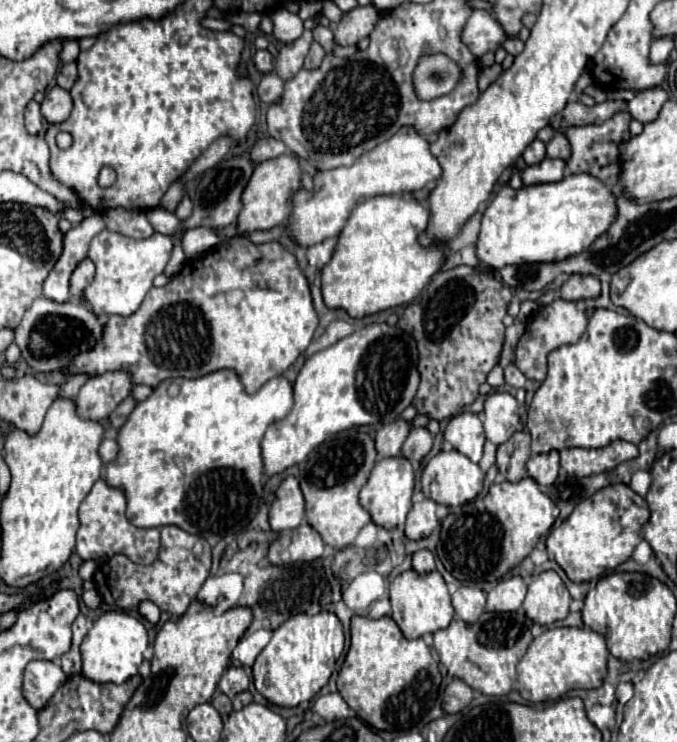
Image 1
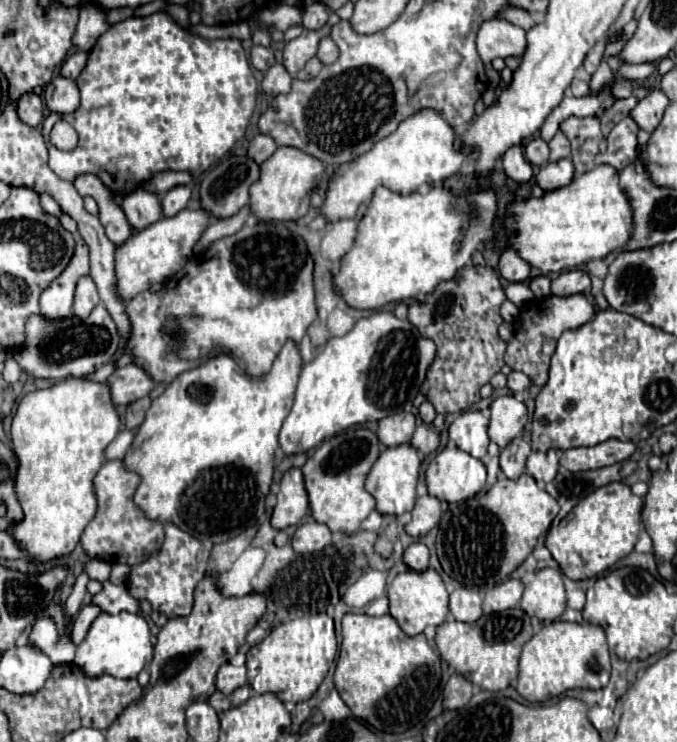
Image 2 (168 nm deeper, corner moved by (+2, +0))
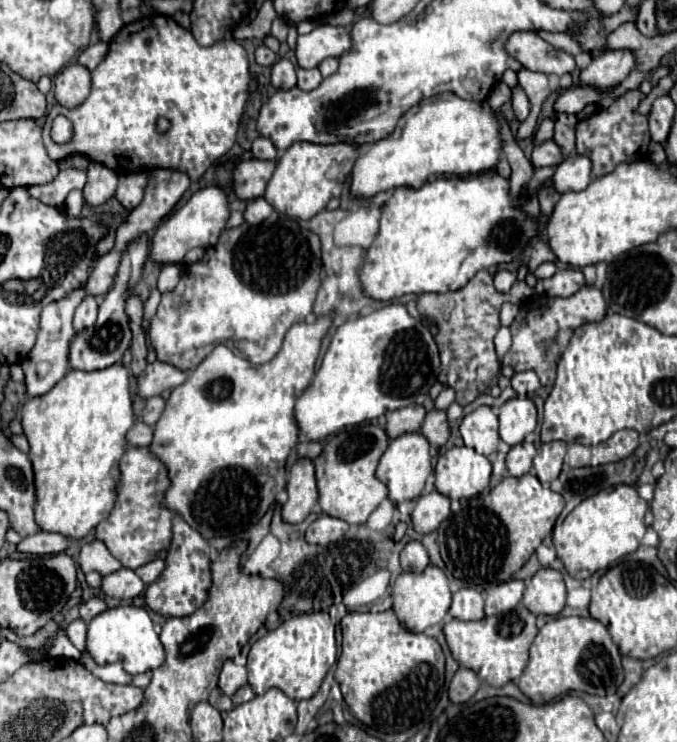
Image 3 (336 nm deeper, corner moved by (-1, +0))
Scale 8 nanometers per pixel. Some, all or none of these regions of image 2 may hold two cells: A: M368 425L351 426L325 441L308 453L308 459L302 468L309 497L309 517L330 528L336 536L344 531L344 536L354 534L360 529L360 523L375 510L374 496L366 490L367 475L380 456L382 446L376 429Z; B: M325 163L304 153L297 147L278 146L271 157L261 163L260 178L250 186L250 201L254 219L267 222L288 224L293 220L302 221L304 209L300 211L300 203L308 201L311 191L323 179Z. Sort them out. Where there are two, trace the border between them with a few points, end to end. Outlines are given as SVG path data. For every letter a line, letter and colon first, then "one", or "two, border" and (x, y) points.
A: one
B: one

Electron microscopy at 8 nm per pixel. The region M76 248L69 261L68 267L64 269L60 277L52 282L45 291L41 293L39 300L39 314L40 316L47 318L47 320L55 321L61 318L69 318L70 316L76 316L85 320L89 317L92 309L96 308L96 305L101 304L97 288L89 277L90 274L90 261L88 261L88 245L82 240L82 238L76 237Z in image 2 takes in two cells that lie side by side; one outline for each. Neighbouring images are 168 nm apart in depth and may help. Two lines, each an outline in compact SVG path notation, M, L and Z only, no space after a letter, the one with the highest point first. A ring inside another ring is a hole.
M76 237L76 240L76 248L68 267L41 293L39 314L47 320L73 316L73 300L78 281L90 274L89 247L82 238Z
M81 277L76 286L73 300L73 316L85 320L92 309L101 304L97 288L92 277Z

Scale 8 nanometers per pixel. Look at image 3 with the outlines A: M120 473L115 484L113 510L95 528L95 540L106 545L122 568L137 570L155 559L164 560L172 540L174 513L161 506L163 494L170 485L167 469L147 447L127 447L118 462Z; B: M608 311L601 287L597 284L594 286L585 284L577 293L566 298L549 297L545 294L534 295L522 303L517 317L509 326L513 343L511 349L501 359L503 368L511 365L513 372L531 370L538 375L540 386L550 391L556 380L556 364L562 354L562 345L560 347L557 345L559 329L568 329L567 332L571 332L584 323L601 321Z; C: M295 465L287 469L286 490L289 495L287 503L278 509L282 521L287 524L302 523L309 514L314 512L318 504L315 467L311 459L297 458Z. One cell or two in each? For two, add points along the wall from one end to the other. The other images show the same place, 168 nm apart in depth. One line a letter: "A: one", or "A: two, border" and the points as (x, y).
A: one
B: one
C: one

